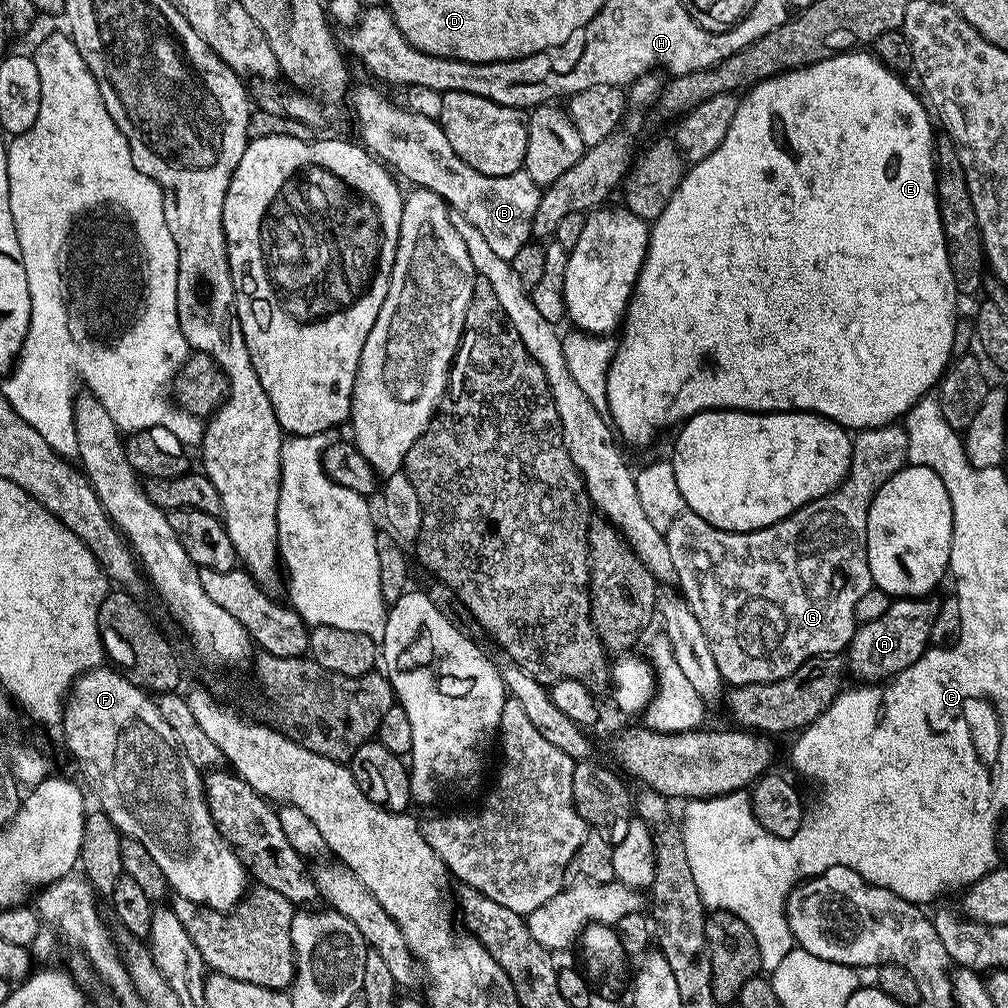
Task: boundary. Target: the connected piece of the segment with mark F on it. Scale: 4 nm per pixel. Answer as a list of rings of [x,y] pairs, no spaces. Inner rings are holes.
[[[112,666],[92,668],[76,678],[64,709],[64,740],[80,763],[83,783],[96,795],[99,811],[105,812],[121,837],[142,842],[158,862],[169,889],[195,904],[230,912],[246,895],[250,876],[236,852],[222,838],[204,797],[201,769],[186,758],[174,730],[158,710],[155,699],[145,689]]]

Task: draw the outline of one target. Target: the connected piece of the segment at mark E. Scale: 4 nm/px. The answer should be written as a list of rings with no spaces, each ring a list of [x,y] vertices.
[[[857,50],[857,51],[854,51],[854,52],[842,52],[842,53],[840,53],[840,55],[839,55],[839,56],[831,56],[831,58],[830,58],[830,59],[829,59],[829,60],[819,60],[819,61],[818,61],[818,62],[817,62],[817,63],[816,63],[816,64],[805,64],[805,65],[804,65],[804,67],[802,67],[802,68],[793,68],[793,69],[792,69],[792,71],[791,71],[791,72],[782,72],[782,73],[780,73],[780,75],[779,75],[779,76],[771,76],[771,78],[770,78],[770,79],[768,79],[768,80],[763,80],[763,81],[762,81],[762,82],[758,82],[758,83],[757,83],[757,84],[755,84],[755,85],[754,85],[754,86],[753,86],[753,88],[750,88],[750,89],[747,89],[747,91],[745,91],[745,92],[744,92],[744,93],[743,93],[743,96],[744,96],[744,100],[743,100],[743,96],[742,96],[742,99],[741,99],[741,100],[740,100],[740,101],[739,101],[739,103],[737,103],[737,105],[736,105],[736,113],[735,113],[735,114],[734,114],[734,118],[733,118],[733,119],[732,119],[732,121],[731,121],[731,122],[730,122],[730,130],[726,130],[726,138],[722,138],[722,146],[718,146],[718,150],[714,150],[714,154],[710,154],[710,158],[702,158],[702,159],[701,159],[701,160],[697,160],[697,161],[695,161],[695,163],[693,163],[693,164],[692,164],[692,165],[691,165],[691,167],[689,167],[689,168],[688,168],[688,169],[687,169],[687,171],[685,171],[685,174],[684,174],[684,177],[683,177],[683,178],[682,178],[682,182],[681,182],[681,183],[680,183],[680,185],[679,185],[679,186],[678,186],[678,190],[674,190],[674,198],[670,198],[670,202],[669,202],[669,203],[668,203],[668,205],[667,205],[667,206],[666,206],[666,210],[662,210],[662,214],[661,214],[661,215],[660,215],[660,216],[659,216],[659,217],[658,217],[658,218],[657,218],[657,220],[653,220],[653,221],[651,221],[651,224],[650,224],[650,231],[649,231],[649,233],[648,233],[648,253],[647,253],[647,254],[646,254],[646,258],[645,258],[645,259],[644,259],[644,264],[643,264],[643,265],[642,265],[642,267],[640,267],[640,273],[639,273],[639,274],[638,274],[638,282],[637,282],[637,283],[636,283],[636,285],[635,285],[635,286],[634,286],[634,290],[633,290],[633,291],[632,291],[632,297],[631,297],[631,298],[630,298],[630,302],[629,302],[629,303],[628,303],[628,310],[627,310],[627,313],[626,313],[626,315],[625,315],[625,317],[624,317],[624,319],[623,319],[623,321],[622,321],[622,333],[623,333],[623,332],[624,332],[624,337],[622,337],[622,338],[621,338],[621,337],[619,337],[619,340],[618,340],[618,343],[617,343],[617,346],[616,346],[616,353],[615,353],[615,354],[614,354],[614,358],[613,358],[613,359],[612,359],[612,363],[611,363],[611,364],[609,364],[609,366],[608,366],[608,406],[607,406],[607,409],[606,409],[606,412],[607,412],[607,415],[608,415],[608,416],[609,416],[609,417],[610,417],[610,420],[611,420],[611,423],[612,423],[612,424],[613,424],[613,425],[614,425],[614,428],[615,428],[615,431],[616,431],[616,432],[617,432],[617,433],[618,433],[618,436],[619,436],[619,439],[620,439],[620,436],[621,436],[621,438],[622,438],[622,439],[624,439],[624,440],[625,440],[625,442],[626,442],[626,443],[628,443],[628,444],[648,444],[648,443],[650,443],[650,442],[651,442],[651,440],[652,440],[652,439],[654,439],[654,438],[655,438],[655,436],[656,436],[656,435],[658,435],[658,434],[659,434],[659,432],[660,432],[660,431],[662,431],[662,430],[663,430],[663,428],[672,428],[672,427],[673,427],[673,428],[672,428],[672,429],[675,429],[675,428],[676,428],[676,427],[677,427],[677,426],[680,426],[680,425],[683,425],[683,423],[684,423],[684,421],[685,421],[685,420],[688,420],[688,419],[690,419],[690,417],[691,417],[691,416],[696,416],[696,415],[698,415],[698,413],[700,413],[700,412],[715,412],[715,411],[717,411],[717,410],[739,410],[739,411],[741,411],[741,412],[813,412],[813,413],[814,413],[814,414],[818,414],[818,415],[819,415],[819,416],[825,416],[825,417],[826,417],[826,419],[827,419],[827,420],[833,420],[833,422],[834,422],[834,423],[836,423],[836,424],[841,424],[841,426],[842,426],[842,427],[844,427],[844,428],[845,428],[845,429],[846,429],[846,430],[863,430],[863,429],[865,429],[865,428],[880,428],[880,427],[882,427],[882,426],[883,426],[883,425],[884,425],[884,424],[894,424],[894,423],[897,423],[897,421],[899,421],[899,420],[900,420],[900,419],[901,419],[901,418],[903,418],[903,417],[905,417],[905,416],[907,416],[907,415],[908,415],[908,411],[909,411],[909,410],[911,410],[911,409],[912,409],[912,408],[913,408],[913,406],[914,406],[914,405],[915,405],[915,404],[917,404],[917,402],[918,402],[918,401],[919,401],[919,400],[921,400],[921,398],[923,398],[923,396],[927,396],[927,395],[929,395],[929,393],[931,393],[931,392],[932,392],[932,391],[933,391],[933,389],[935,389],[935,388],[936,388],[936,387],[937,387],[937,385],[939,385],[939,383],[940,383],[940,381],[941,381],[941,379],[942,379],[942,377],[943,377],[943,375],[944,375],[944,373],[945,373],[945,371],[946,371],[946,369],[947,369],[947,367],[948,367],[948,365],[949,365],[949,363],[950,363],[950,361],[951,361],[951,360],[952,360],[952,359],[953,359],[953,356],[954,356],[954,351],[953,351],[953,352],[952,352],[952,347],[954,347],[954,346],[955,346],[955,344],[956,344],[956,300],[957,300],[957,301],[958,301],[958,293],[957,293],[957,290],[956,290],[956,287],[955,287],[955,286],[954,286],[954,274],[950,274],[950,258],[949,258],[949,257],[948,257],[948,247],[947,247],[947,246],[946,246],[946,238],[945,238],[945,237],[944,237],[944,231],[943,231],[943,230],[942,230],[942,218],[941,218],[941,217],[940,217],[940,211],[939,211],[939,210],[938,210],[938,194],[937,194],[937,193],[936,193],[936,157],[935,157],[935,155],[934,155],[934,131],[933,131],[933,132],[932,132],[932,124],[933,124],[933,128],[934,128],[934,120],[933,120],[933,117],[932,117],[932,116],[931,116],[931,115],[930,115],[930,112],[929,112],[929,109],[928,109],[928,108],[927,108],[927,107],[926,107],[926,104],[925,104],[925,101],[924,101],[924,100],[923,100],[923,99],[921,99],[921,97],[920,97],[920,96],[919,96],[919,95],[917,95],[917,96],[918,96],[918,97],[916,97],[916,96],[915,96],[915,94],[914,94],[914,93],[912,93],[912,92],[911,92],[911,90],[910,90],[910,89],[908,89],[908,88],[907,88],[907,86],[906,86],[906,85],[904,85],[904,84],[903,84],[903,82],[902,82],[902,81],[900,81],[900,80],[903,80],[903,79],[901,79],[901,77],[900,77],[900,76],[899,76],[899,75],[897,75],[897,73],[895,73],[895,72],[892,72],[892,71],[891,71],[891,70],[890,70],[890,69],[888,69],[888,68],[887,68],[887,67],[886,67],[886,65],[884,65],[884,64],[883,64],[883,62],[881,62],[881,60],[878,60],[878,59],[876,59],[876,57],[875,57],[875,56],[873,56],[873,55],[872,55],[872,53],[871,53],[871,51],[868,51],[868,50]]]

